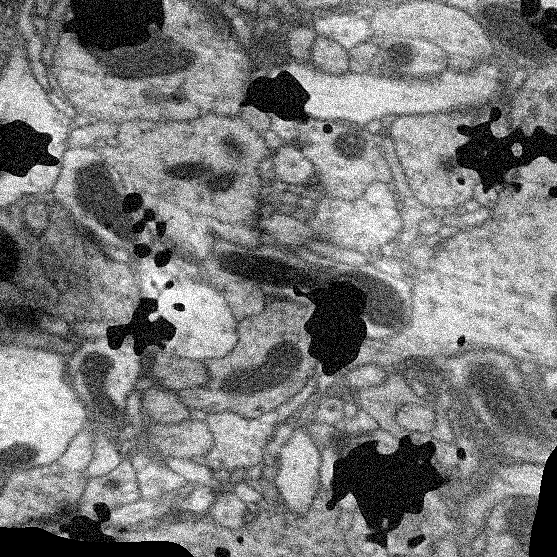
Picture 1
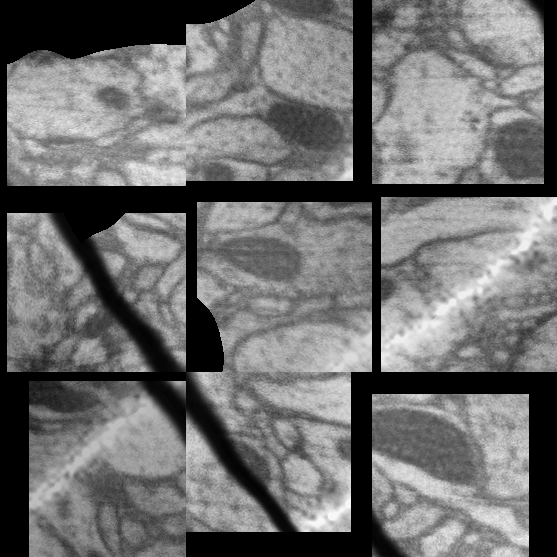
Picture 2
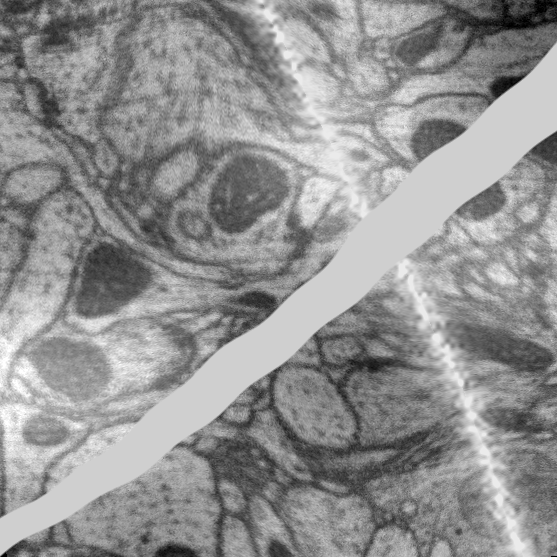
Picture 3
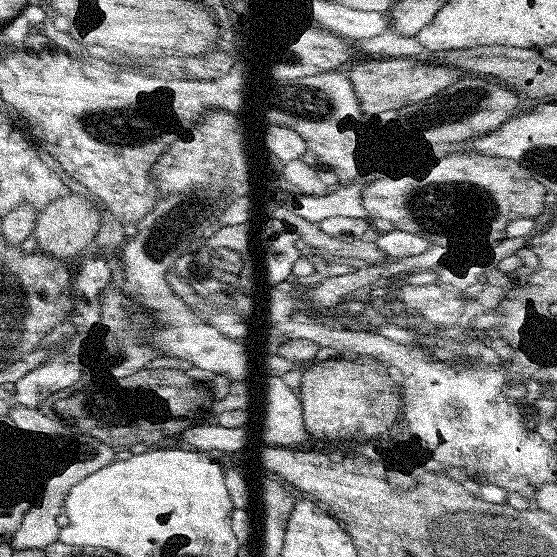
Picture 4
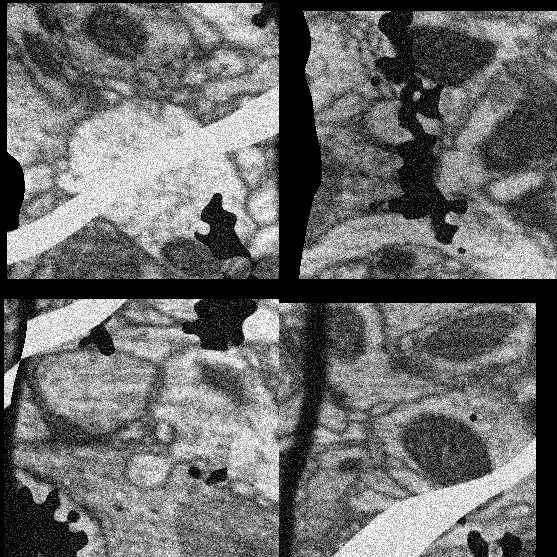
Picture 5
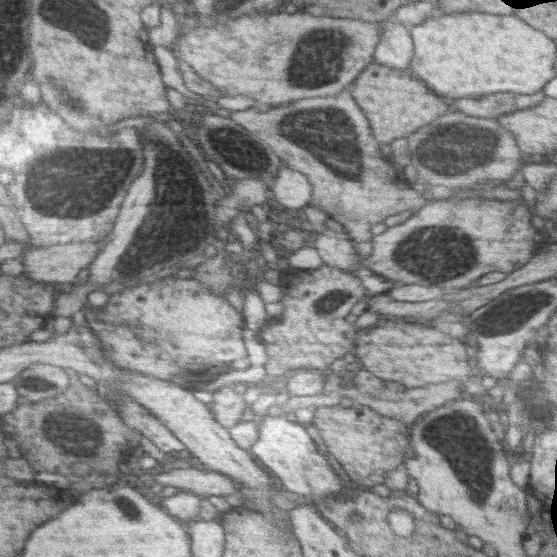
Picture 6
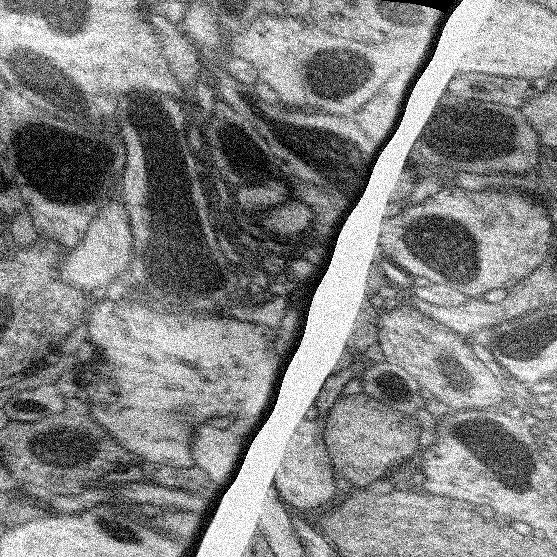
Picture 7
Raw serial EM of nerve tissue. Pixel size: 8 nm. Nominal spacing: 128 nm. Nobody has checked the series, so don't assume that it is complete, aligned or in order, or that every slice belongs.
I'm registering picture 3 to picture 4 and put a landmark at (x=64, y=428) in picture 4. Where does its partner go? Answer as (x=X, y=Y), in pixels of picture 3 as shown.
(x=35, y=400)

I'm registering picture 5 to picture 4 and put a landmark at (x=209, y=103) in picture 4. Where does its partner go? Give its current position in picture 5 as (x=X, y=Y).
(x=499, y=37)

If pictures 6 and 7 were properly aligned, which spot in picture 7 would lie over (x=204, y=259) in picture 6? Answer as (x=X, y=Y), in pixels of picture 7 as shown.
(x=223, y=298)

